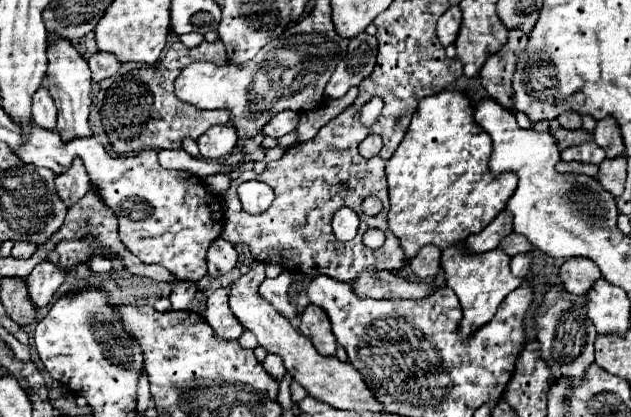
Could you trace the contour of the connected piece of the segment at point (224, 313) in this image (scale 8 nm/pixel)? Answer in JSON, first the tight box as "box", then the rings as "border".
{"box":[204,289,244,341],"border":[[[216,289],[210,293],[204,319],[214,329],[214,335],[224,341],[238,339],[244,331],[244,327],[238,323],[238,319],[234,317],[234,313],[228,307],[228,291],[226,289]]]}

